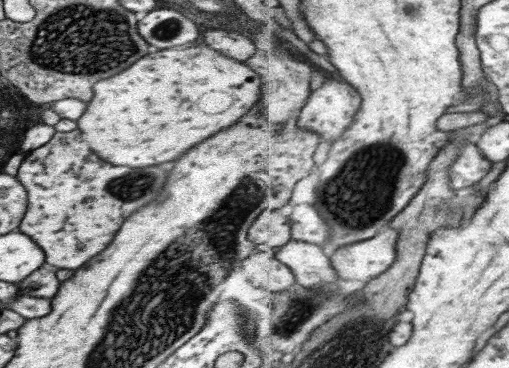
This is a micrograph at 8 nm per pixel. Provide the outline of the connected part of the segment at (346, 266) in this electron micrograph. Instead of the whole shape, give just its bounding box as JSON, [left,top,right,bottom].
[331,226,399,284]

